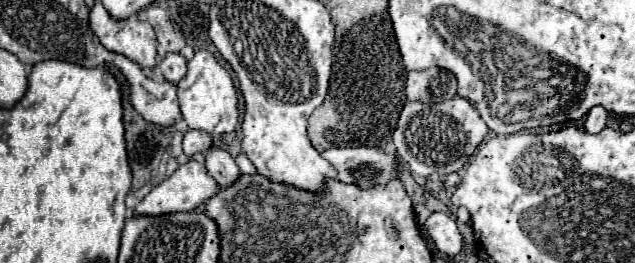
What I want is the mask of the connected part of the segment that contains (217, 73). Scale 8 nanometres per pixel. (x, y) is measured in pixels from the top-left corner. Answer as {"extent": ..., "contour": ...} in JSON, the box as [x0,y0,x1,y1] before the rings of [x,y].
{"extent":[177,50,239,136],"contour":[[[209,50],[195,52],[193,60],[187,62],[187,74],[177,84],[177,98],[181,114],[189,128],[203,130],[211,136],[221,136],[233,132],[239,122],[237,92],[233,86],[233,78]]]}

